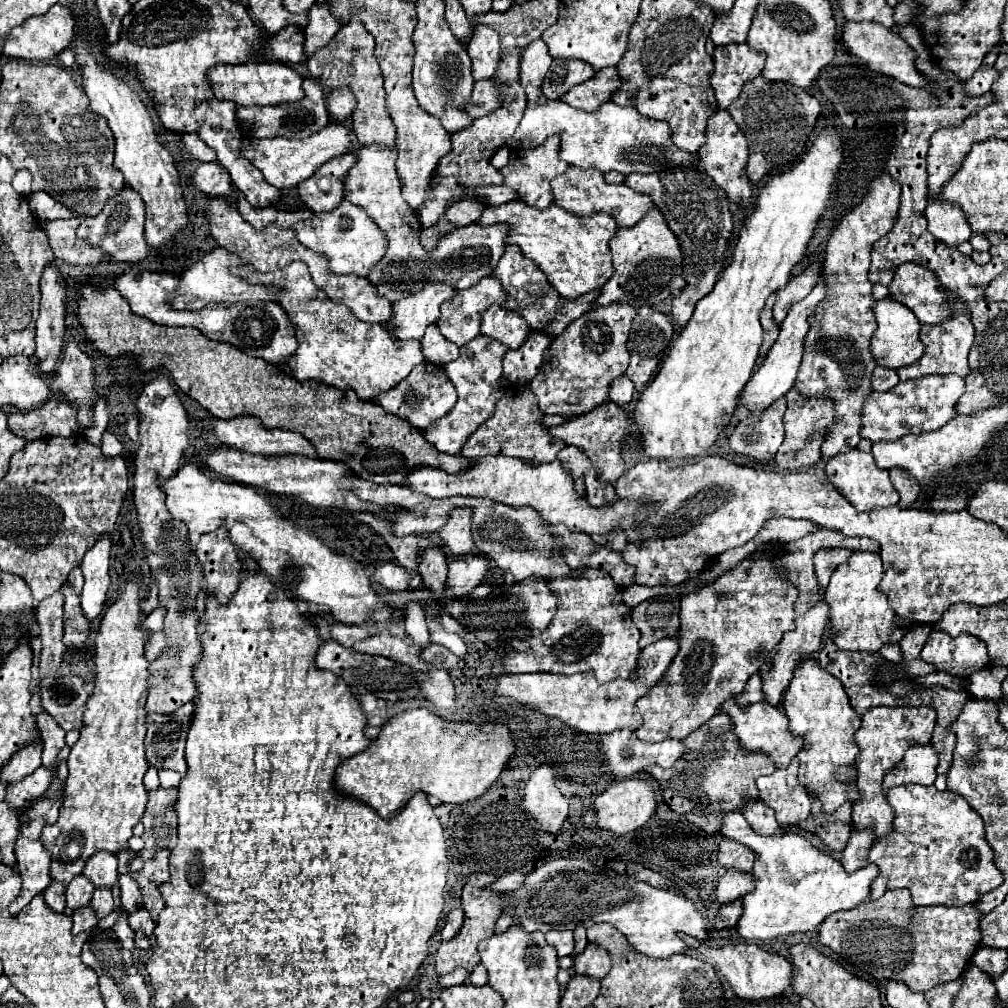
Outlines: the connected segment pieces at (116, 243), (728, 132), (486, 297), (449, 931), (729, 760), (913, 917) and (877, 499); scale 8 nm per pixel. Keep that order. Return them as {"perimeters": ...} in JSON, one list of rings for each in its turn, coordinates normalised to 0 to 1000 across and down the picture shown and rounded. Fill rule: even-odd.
{"perimeters":[[[[125,184],[121,191],[117,191],[117,195],[105,199],[105,207],[101,207],[95,215],[81,217],[77,225],[77,235],[85,237],[93,245],[99,245],[103,251],[111,253],[113,259],[135,261],[143,257],[147,253],[147,243],[143,237],[143,201],[139,193]]],[[[712,108],[704,116],[704,124],[700,128],[700,142],[696,144],[696,148],[692,148],[692,156],[694,156],[694,162],[698,164],[700,172],[708,178],[708,182],[712,186],[716,186],[722,191],[722,195],[728,201],[736,201],[736,199],[742,199],[744,197],[746,184],[744,184],[744,178],[740,176],[742,146],[740,146],[740,138],[736,134],[736,130],[726,120],[726,116],[724,116],[722,110]]],[[[480,275],[474,283],[464,285],[460,289],[452,289],[452,293],[438,303],[438,313],[433,318],[437,330],[458,344],[476,332],[478,324],[478,309],[486,303],[502,303],[502,289],[490,275]]],[[[450,900],[442,910],[442,916],[440,916],[440,922],[438,922],[438,932],[440,934],[448,932],[456,924],[458,914],[460,914],[460,904],[456,900]]],[[[710,707],[700,719],[685,727],[685,731],[681,731],[681,741],[685,745],[685,749],[681,749],[681,757],[673,753],[665,763],[641,761],[641,767],[655,775],[655,781],[659,783],[659,793],[671,807],[706,807],[718,803],[728,805],[736,801],[738,793],[752,791],[750,773],[754,769],[764,769],[770,765],[770,759],[758,747],[736,747],[736,743],[732,743],[732,735],[728,735],[728,723],[724,723],[724,711],[720,711],[720,707]]],[[[883,882],[869,894],[857,894],[851,902],[827,906],[825,916],[819,912],[813,918],[812,934],[867,971],[895,973],[905,983],[919,985],[931,975],[946,973],[956,963],[958,951],[952,949],[964,949],[970,941],[974,910],[968,896],[956,900],[907,900],[901,882]],[[881,949],[889,949],[885,967],[879,955]]],[[[851,443],[843,445],[843,449],[835,449],[835,451],[821,455],[817,467],[819,467],[821,477],[827,481],[827,485],[831,485],[831,489],[835,489],[849,505],[883,503],[883,501],[891,499],[891,495],[893,495],[891,487],[883,479],[881,467],[873,467],[867,459],[865,449],[857,449]]]]}

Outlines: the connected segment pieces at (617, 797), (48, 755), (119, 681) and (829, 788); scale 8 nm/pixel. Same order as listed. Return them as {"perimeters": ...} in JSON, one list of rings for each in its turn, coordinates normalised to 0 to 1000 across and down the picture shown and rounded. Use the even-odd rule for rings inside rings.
{"perimeters":[[[[619,773],[609,779],[605,779],[599,787],[595,787],[589,795],[591,809],[593,809],[593,820],[603,822],[611,828],[627,826],[643,816],[643,813],[651,807],[651,785],[645,775],[641,773]]],[[[42,701],[36,709],[36,715],[38,715],[38,723],[40,723],[40,729],[42,729],[42,737],[44,737],[42,759],[54,761],[54,753],[56,753],[58,745],[65,739],[63,737],[65,725],[58,723],[58,717],[52,711],[46,711],[46,707],[42,707]]],[[[131,568],[127,574],[117,578],[117,592],[111,596],[111,600],[105,604],[99,622],[95,626],[93,636],[93,688],[87,693],[85,707],[83,707],[83,723],[79,725],[79,733],[69,745],[67,751],[67,773],[63,783],[63,797],[60,801],[60,811],[56,816],[46,818],[42,824],[42,834],[46,842],[52,846],[52,858],[50,858],[50,870],[62,876],[67,876],[69,870],[75,870],[81,866],[81,860],[85,852],[97,844],[109,844],[117,846],[119,842],[127,842],[127,832],[131,830],[131,820],[139,814],[147,787],[141,779],[141,771],[147,765],[147,755],[143,749],[143,729],[145,729],[145,691],[147,691],[147,660],[149,656],[143,652],[143,642],[149,634],[149,626],[141,624],[141,618],[145,616],[145,610],[141,606],[143,592],[139,592],[139,586],[149,586],[147,578],[139,572],[139,568]],[[67,840],[77,840],[75,846],[67,848]]],[[[796,652],[778,688],[776,699],[784,713],[784,725],[788,729],[798,729],[798,739],[792,747],[794,777],[798,777],[806,789],[813,791],[815,803],[819,807],[827,807],[837,795],[851,795],[853,789],[849,785],[849,779],[837,779],[835,775],[827,773],[829,761],[847,759],[847,753],[851,749],[847,727],[853,721],[853,711],[843,701],[835,678],[819,668],[819,664],[815,664],[812,656],[808,656],[808,652]]]]}

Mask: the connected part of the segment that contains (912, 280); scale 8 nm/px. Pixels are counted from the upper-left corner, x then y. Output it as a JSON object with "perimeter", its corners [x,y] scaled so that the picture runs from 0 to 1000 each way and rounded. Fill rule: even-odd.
{"perimeter":[[[895,261],[889,267],[887,279],[883,281],[883,295],[887,295],[889,299],[897,301],[901,307],[905,307],[905,311],[913,316],[913,320],[923,320],[929,322],[933,318],[937,318],[938,314],[944,313],[944,307],[950,309],[960,309],[958,303],[942,289],[938,289],[938,285],[933,285],[933,279],[929,277],[929,271],[911,263],[911,261]]]}

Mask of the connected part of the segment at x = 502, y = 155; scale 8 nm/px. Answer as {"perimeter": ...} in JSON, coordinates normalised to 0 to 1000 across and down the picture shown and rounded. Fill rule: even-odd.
{"perimeter":[[[498,146],[498,148],[494,148],[492,152],[490,152],[490,156],[488,156],[488,160],[486,160],[490,166],[502,166],[504,162],[506,162],[506,148],[504,146]]]}

